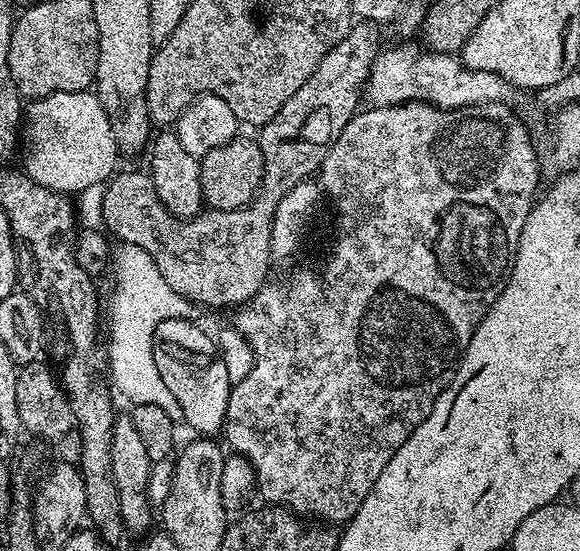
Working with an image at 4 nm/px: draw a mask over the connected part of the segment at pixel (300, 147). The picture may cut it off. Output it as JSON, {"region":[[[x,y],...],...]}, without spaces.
{"region":[[[374,23],[351,27],[348,35],[320,59],[308,83],[280,107],[268,124],[257,130],[256,140],[264,155],[266,173],[253,201],[232,211],[206,207],[195,217],[179,217],[160,201],[149,172],[118,171],[110,177],[102,196],[101,220],[110,224],[109,232],[127,245],[148,251],[156,267],[160,267],[160,275],[164,275],[164,283],[187,301],[199,301],[210,309],[227,311],[245,306],[271,276],[272,223],[280,199],[284,199],[296,183],[313,178],[321,170],[334,138],[359,112],[358,93],[360,97],[370,68],[384,45],[378,29],[381,28]]]}

